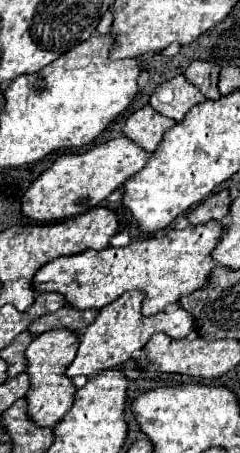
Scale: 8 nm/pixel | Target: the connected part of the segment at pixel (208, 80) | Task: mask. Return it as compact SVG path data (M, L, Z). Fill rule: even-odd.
M193 61L185 77L189 83L193 83L207 99L219 99L219 89L217 89L217 77L219 77L219 65L209 63L209 61Z

